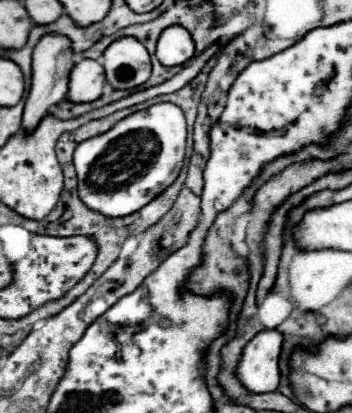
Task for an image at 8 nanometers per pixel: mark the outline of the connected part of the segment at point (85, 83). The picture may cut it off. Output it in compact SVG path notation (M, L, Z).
M79 59L71 73L67 99L73 103L95 101L101 97L103 87L105 87L103 65L95 59Z

